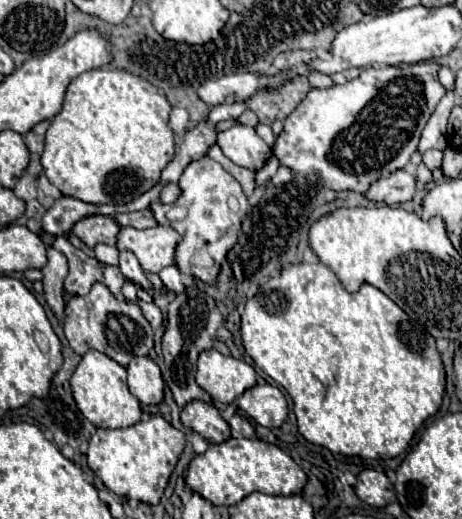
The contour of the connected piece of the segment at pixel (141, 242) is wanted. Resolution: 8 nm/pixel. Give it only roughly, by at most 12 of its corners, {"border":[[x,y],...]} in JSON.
{"border":[[173,226],[123,228],[117,248],[143,270],[175,264],[181,236]]}

